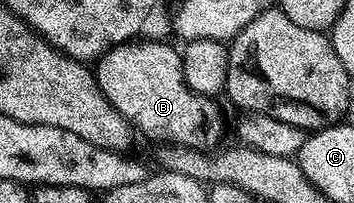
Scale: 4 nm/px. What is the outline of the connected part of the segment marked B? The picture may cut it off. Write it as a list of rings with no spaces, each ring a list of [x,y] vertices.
[[[141,41],[125,42],[96,59],[97,86],[103,96],[107,96],[107,100],[129,121],[134,131],[141,133],[142,130],[147,137],[155,138],[156,143],[174,142],[200,150],[216,147],[221,132],[221,114],[216,106],[218,103],[214,99],[201,97],[185,83],[181,63],[182,51],[178,47],[176,50],[175,47],[168,46],[165,42]]]

